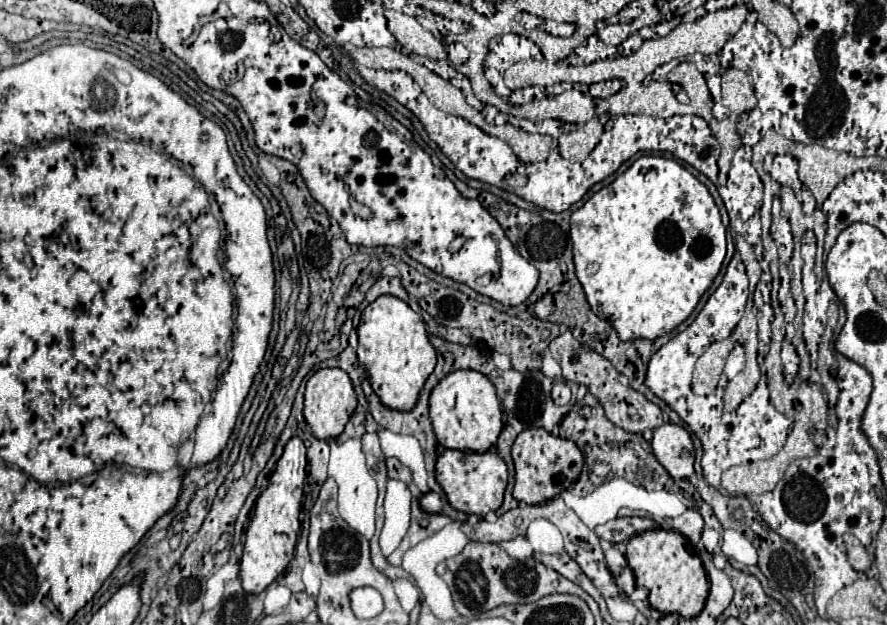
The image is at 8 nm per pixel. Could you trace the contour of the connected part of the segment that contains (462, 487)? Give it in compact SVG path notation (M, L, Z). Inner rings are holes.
M445 449L437 455L435 477L453 509L485 517L489 511L497 511L503 503L503 491L507 487L507 465L493 449L485 453Z

